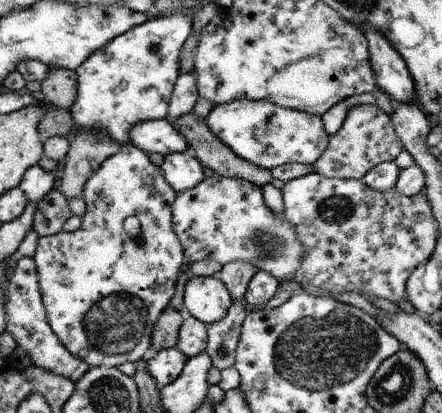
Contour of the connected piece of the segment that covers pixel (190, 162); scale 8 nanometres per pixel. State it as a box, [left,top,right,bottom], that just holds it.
[162,151,205,191]

